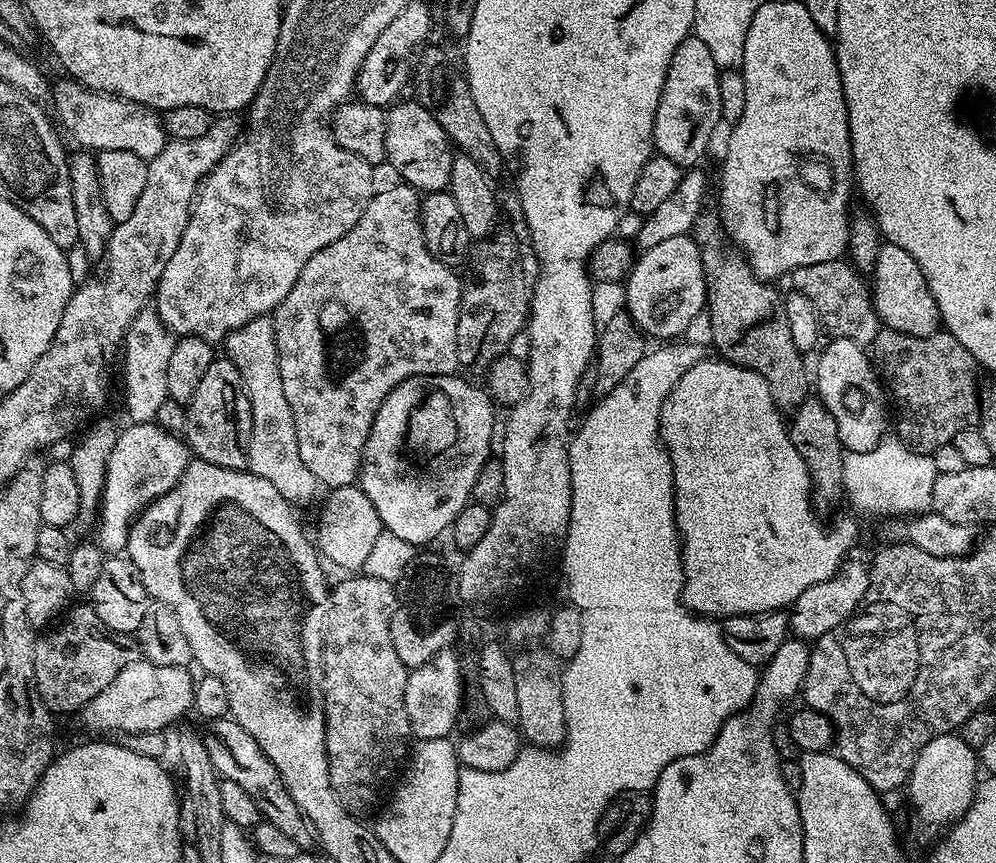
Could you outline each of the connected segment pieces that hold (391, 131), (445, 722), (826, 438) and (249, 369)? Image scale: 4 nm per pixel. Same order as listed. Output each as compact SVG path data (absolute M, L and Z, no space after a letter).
M401 99L387 109L384 117L386 126L386 150L384 155L387 163L397 172L399 179L421 194L445 191L450 182L450 170L454 145L448 139L446 130L438 126L432 111L415 99Z
M444 648L430 662L411 669L406 682L406 718L417 741L451 737L452 727L460 720L462 681L460 657L452 648Z
M809 398L794 410L796 416L790 420L792 441L806 462L806 470L812 479L812 502L817 513L825 514L839 500L845 499L844 483L842 482L842 458L845 446L838 438L838 422L834 422L834 414L826 410L826 406L818 398Z
M259 316L246 326L234 330L226 341L226 358L238 366L238 374L244 383L244 389L252 411L252 437L248 447L247 471L258 478L266 478L282 498L289 504L304 504L318 491L318 485L310 470L298 454L298 434L294 430L294 414L290 414L290 402L282 394L282 374L278 374L278 354L276 353L276 335L268 316Z

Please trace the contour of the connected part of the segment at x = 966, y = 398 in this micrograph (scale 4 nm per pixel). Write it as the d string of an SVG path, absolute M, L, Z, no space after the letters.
M881 327L870 345L870 356L881 381L886 382L891 399L894 404L896 399L900 407L903 435L915 451L928 454L938 446L951 444L961 430L979 417L976 359L947 330L926 338L914 338L892 328Z

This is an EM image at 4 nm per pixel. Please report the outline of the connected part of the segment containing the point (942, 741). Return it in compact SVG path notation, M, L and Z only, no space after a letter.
M958 734L935 736L922 746L906 785L908 804L912 807L908 816L908 832L918 843L931 845L966 814L976 797L976 756L977 749L966 746Z

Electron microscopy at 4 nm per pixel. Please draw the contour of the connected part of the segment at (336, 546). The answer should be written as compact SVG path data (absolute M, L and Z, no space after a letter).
M356 484L333 488L327 495L324 509L320 512L320 525L316 528L316 536L314 532L314 543L319 555L336 568L363 569L366 558L370 558L374 542L378 542L380 533L384 531L384 524L378 518L378 512L374 510L370 498L366 498L364 491Z

